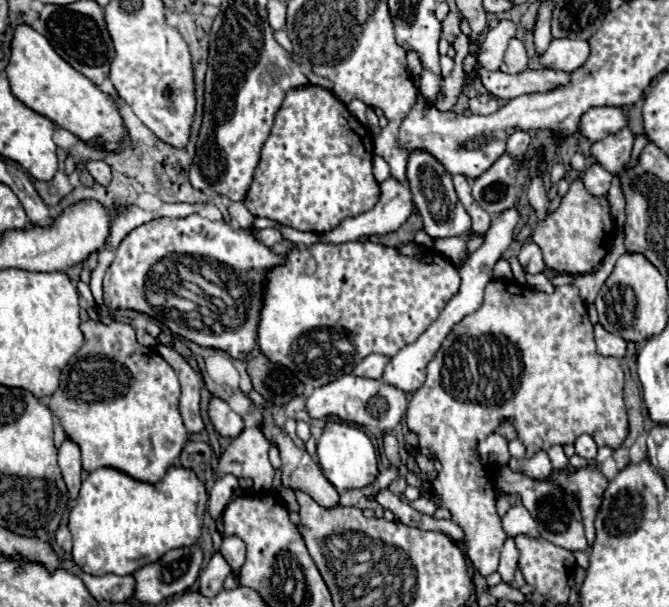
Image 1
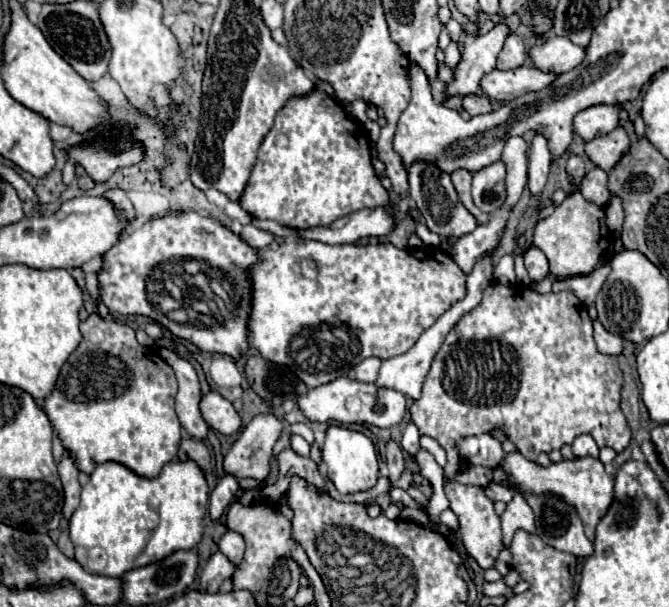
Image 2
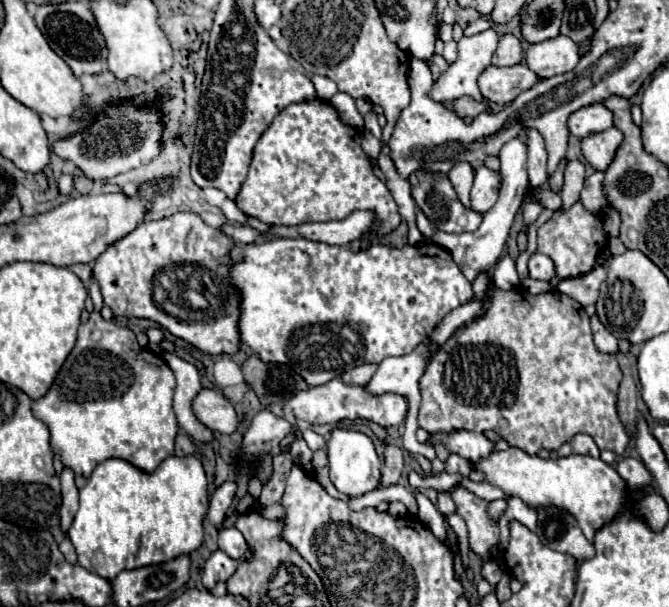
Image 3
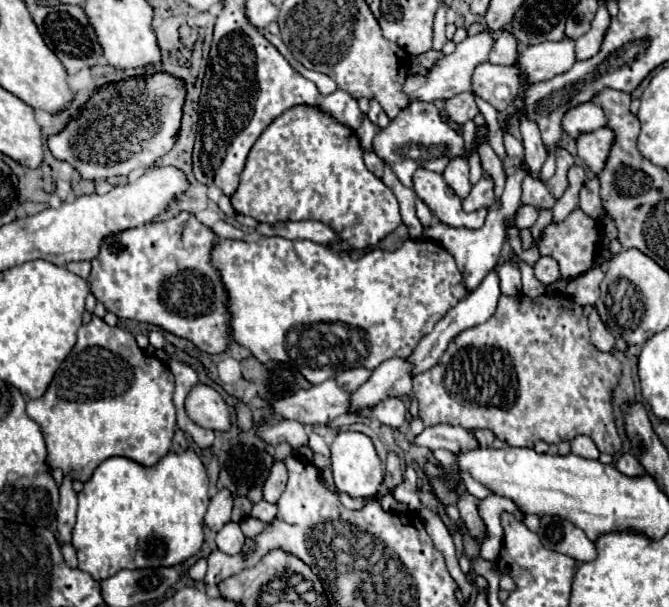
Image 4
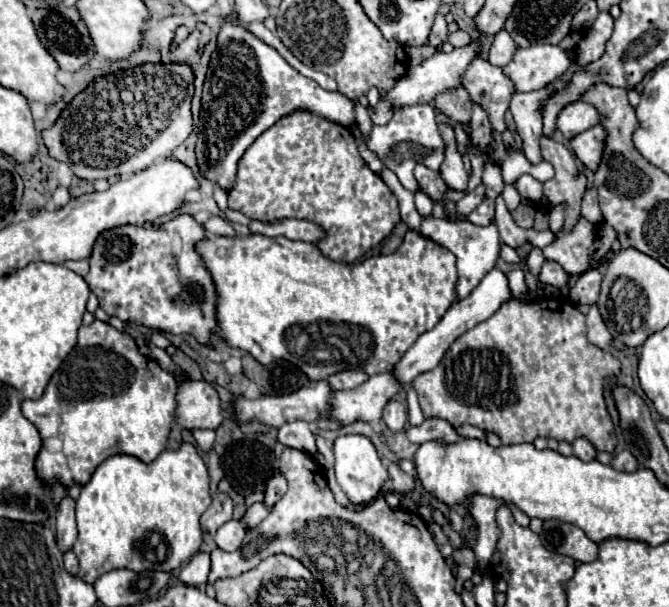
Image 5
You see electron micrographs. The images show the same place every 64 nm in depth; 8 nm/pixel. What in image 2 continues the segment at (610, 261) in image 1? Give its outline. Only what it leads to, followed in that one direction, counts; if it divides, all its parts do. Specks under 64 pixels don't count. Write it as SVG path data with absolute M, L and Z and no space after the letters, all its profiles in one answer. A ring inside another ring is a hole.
M602 264L602 266L598 266L594 272L590 272L586 276L572 276L572 278L564 278L564 280L556 280L552 285L552 291L570 290L570 292L574 292L578 296L578 300L584 306L590 306L590 304L594 304L596 294L600 292L604 280L608 278L608 272L610 272L610 266Z

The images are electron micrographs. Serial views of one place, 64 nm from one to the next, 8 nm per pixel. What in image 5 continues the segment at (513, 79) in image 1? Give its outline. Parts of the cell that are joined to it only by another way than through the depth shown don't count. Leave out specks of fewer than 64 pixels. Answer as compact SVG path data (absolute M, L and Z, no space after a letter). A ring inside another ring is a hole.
M476 58L468 64L462 76L462 86L468 90L472 100L486 110L492 130L502 134L506 130L504 114L508 110L510 96L516 92L512 80L504 76L502 68L492 66L488 60Z

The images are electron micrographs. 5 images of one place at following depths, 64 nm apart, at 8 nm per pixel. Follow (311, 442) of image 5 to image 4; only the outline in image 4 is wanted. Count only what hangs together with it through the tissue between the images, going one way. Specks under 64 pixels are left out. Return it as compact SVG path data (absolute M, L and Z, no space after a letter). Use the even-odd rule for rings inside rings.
M280 420L268 428L260 426L258 436L262 440L270 442L272 446L276 446L280 442L288 442L292 448L308 446L308 434L304 430L304 424L300 424L296 420Z

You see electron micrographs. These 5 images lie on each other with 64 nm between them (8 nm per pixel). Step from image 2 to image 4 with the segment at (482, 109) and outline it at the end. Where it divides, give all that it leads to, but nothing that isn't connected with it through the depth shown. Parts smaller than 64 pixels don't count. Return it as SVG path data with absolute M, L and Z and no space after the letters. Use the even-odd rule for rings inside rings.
M462 92L462 94L456 94L456 96L452 96L452 98L446 100L444 112L454 122L458 122L460 126L464 126L464 122L472 120L478 114L478 106L476 106L474 96L470 92Z

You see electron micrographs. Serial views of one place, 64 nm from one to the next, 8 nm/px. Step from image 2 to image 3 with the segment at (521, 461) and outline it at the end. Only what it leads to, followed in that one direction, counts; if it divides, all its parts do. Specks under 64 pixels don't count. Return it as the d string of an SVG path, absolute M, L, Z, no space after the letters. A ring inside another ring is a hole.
M520 448L492 452L486 458L470 462L470 468L482 472L484 482L500 488L506 496L518 496L530 508L556 506L569 511L578 520L584 536L592 542L596 532L622 512L628 498L626 482L620 474L600 458L592 456L566 456L566 458L540 458L530 456Z

